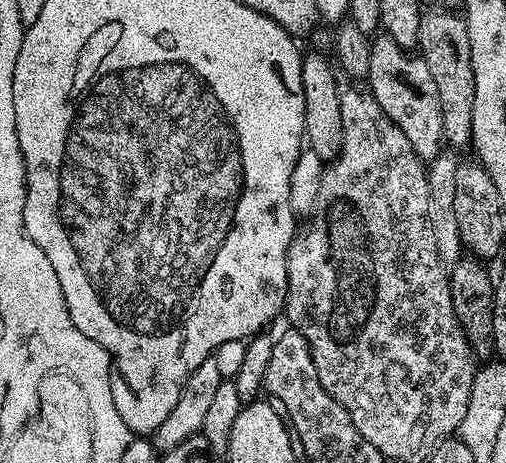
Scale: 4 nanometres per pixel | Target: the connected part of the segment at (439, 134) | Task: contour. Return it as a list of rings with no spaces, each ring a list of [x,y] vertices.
[[[378,37],[370,44],[368,72],[365,76],[368,89],[374,95],[376,104],[384,108],[388,120],[395,122],[404,136],[408,136],[412,152],[416,152],[420,159],[433,160],[444,149],[444,116],[440,108],[440,92],[436,92],[436,80],[432,80],[428,64],[417,53],[400,48],[396,40]]]

